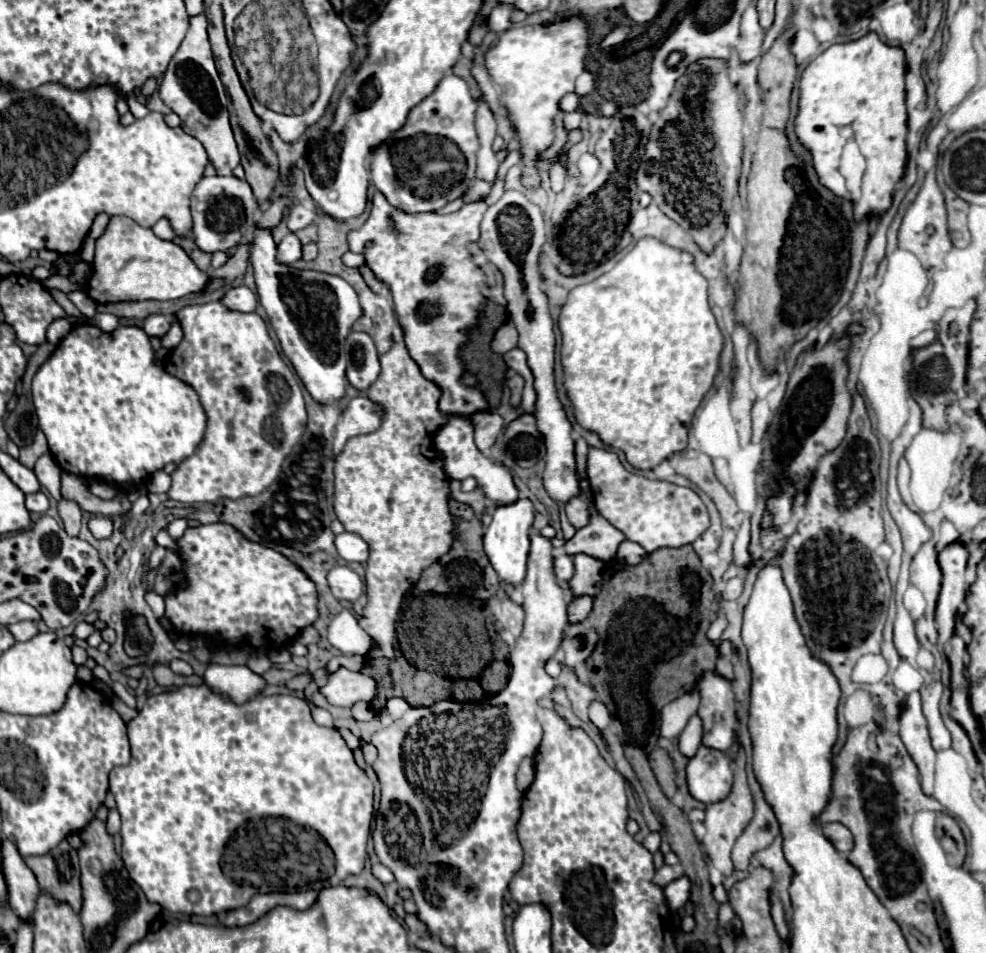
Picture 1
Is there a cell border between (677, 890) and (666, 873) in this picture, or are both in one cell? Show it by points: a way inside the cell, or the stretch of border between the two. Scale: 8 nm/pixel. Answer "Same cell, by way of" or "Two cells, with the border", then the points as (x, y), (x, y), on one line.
Two cells, with the border (663, 888), (666, 887), (668, 883), (671, 883), (672, 881), (677, 881), (678, 879), (680, 879), (680, 877), (683, 876)

